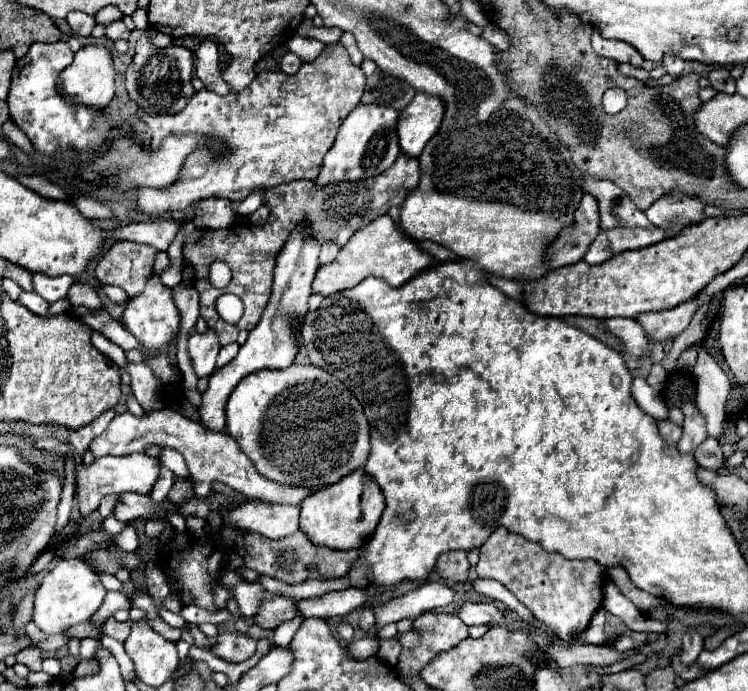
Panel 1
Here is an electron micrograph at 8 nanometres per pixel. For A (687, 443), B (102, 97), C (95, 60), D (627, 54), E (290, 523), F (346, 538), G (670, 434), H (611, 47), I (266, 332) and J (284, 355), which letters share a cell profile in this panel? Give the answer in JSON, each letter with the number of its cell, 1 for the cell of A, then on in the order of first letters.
{"A":1,"B":2,"C":2,"D":3,"E":4,"F":5,"G":6,"H":3,"I":7,"J":7}

